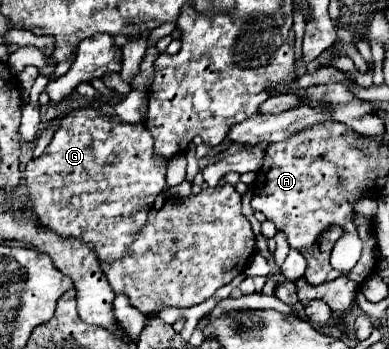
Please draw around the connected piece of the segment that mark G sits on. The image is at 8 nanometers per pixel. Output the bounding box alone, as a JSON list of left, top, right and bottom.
[24,109,166,263]

